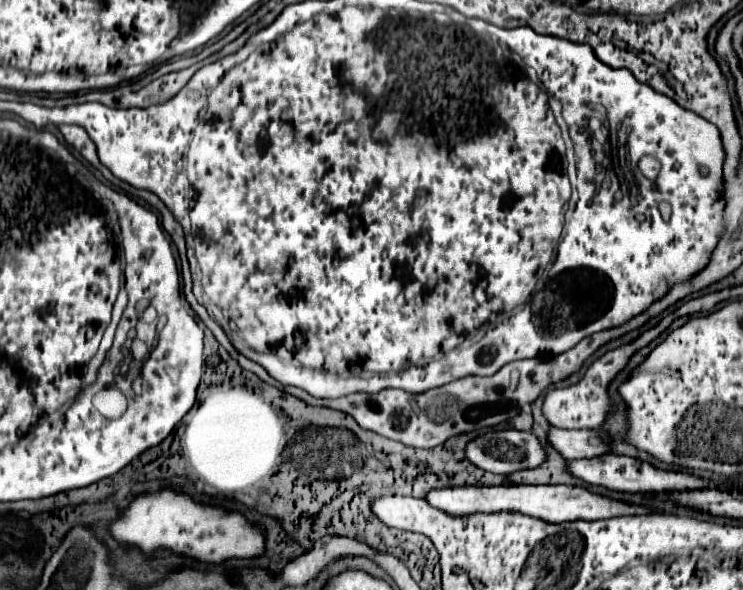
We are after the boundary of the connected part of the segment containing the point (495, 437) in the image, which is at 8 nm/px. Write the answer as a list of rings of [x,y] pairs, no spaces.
[[[517,429],[487,431],[487,433],[475,437],[473,441],[469,441],[465,449],[467,449],[465,457],[473,465],[477,465],[479,469],[489,471],[489,473],[503,473],[503,475],[513,473],[513,471],[521,471],[521,469],[533,469],[533,467],[541,465],[545,459],[543,445],[537,441],[537,437],[527,431],[517,431]]]

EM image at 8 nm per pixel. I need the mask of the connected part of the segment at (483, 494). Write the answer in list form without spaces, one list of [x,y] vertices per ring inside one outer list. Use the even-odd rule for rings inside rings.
[[[497,485],[497,487],[441,487],[425,493],[425,501],[453,517],[467,517],[473,513],[523,513],[535,519],[543,519],[547,523],[563,523],[563,521],[579,521],[579,519],[607,519],[617,515],[643,515],[649,513],[645,507],[633,507],[621,501],[613,501],[601,495],[595,495],[583,487],[567,487],[567,485]]]

